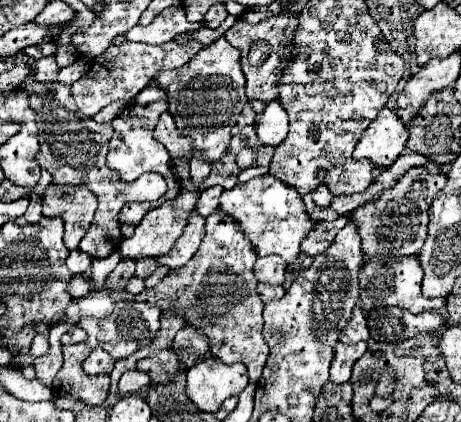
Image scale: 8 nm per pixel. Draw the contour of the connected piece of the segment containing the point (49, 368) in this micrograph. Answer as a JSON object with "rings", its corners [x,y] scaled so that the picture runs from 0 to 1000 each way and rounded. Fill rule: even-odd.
{"rings":[[[126,763],[121,773],[108,777],[108,829],[104,839],[87,844],[74,853],[74,872],[78,872],[78,896],[87,905],[95,905],[95,915],[113,915],[113,900],[121,891],[121,882],[134,867],[134,815],[130,815],[130,796],[148,782],[152,773],[139,763]]]}

